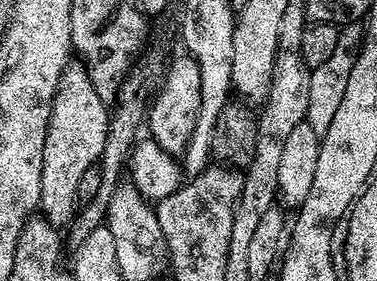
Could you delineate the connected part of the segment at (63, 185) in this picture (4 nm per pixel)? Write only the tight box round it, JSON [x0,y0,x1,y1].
[40,61,111,228]

